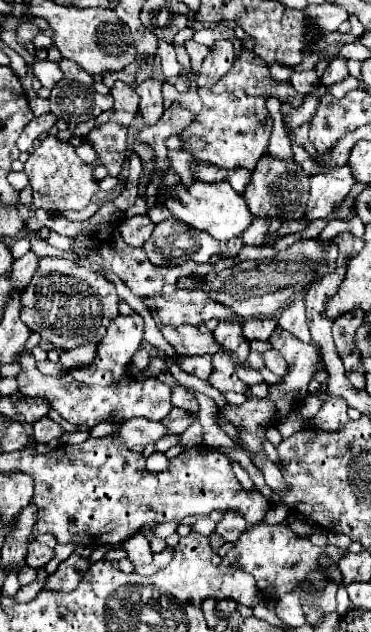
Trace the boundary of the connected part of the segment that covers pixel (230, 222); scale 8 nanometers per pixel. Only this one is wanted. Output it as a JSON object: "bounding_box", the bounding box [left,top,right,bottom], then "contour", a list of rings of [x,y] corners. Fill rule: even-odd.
{"bounding_box":[158,179,254,241],"contour":[[[198,179],[192,183],[178,181],[176,185],[168,185],[158,191],[158,203],[170,211],[172,219],[188,223],[190,227],[196,227],[200,231],[208,231],[218,241],[242,237],[242,231],[254,221],[254,215],[250,213],[242,195],[236,193],[224,181],[216,181],[216,183],[204,183]]]}

